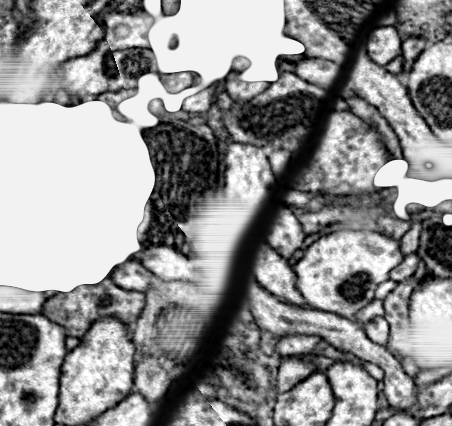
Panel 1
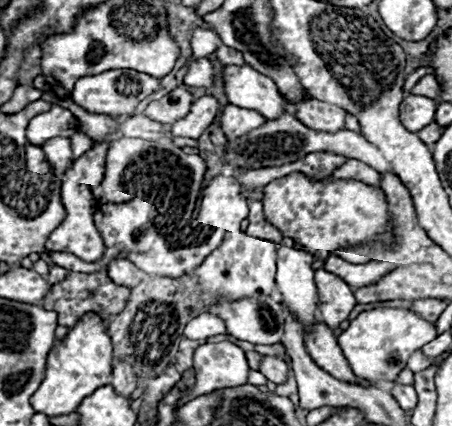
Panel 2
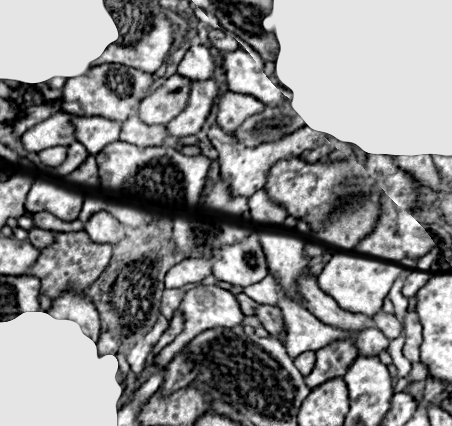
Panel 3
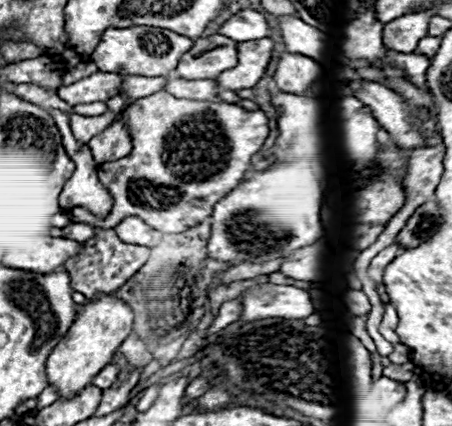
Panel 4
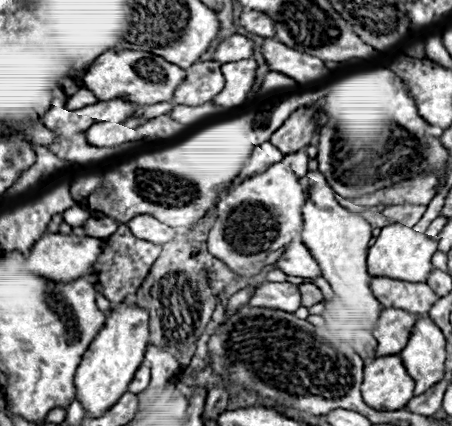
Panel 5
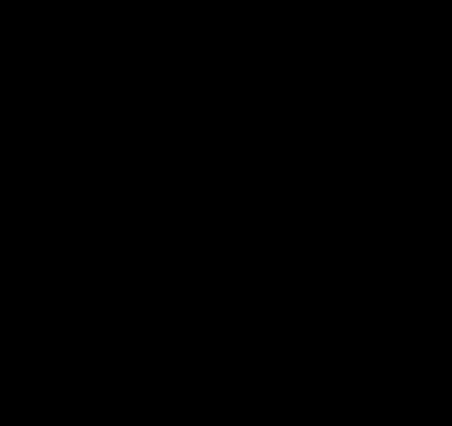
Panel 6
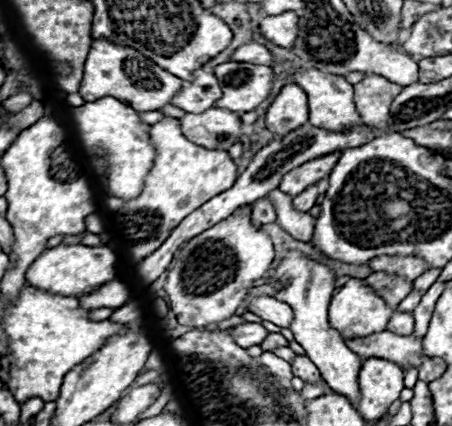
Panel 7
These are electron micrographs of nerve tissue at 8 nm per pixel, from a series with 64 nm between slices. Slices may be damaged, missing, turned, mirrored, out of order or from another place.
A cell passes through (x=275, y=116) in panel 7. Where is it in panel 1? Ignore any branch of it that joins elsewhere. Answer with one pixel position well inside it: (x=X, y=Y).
(x=242, y=87)

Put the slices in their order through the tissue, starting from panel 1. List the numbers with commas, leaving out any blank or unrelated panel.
1, 2, 3, 4, 5, 7

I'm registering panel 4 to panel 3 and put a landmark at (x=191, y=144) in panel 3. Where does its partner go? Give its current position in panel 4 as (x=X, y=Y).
(x=239, y=95)

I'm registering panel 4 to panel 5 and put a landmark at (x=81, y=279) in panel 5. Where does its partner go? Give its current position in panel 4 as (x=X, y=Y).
(x=61, y=279)

